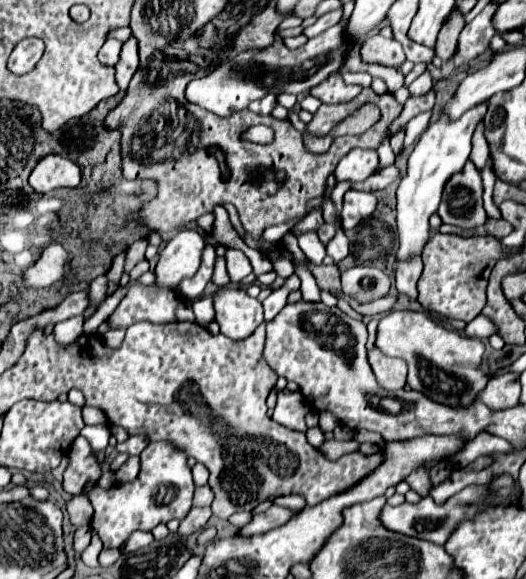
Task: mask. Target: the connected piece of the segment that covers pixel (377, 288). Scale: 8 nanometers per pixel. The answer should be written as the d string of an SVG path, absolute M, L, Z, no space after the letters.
M360 266L342 272L342 292L356 302L372 302L386 296L390 290L390 278L382 270L366 270Z

